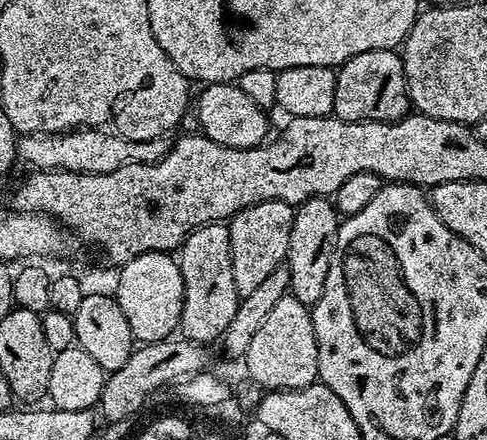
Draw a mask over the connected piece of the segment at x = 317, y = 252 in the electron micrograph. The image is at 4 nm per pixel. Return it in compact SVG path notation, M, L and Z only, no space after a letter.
M326 196L310 198L294 211L290 253L288 255L289 293L307 308L313 308L320 300L320 296L324 296L324 280L328 280L328 268L334 255L339 225L340 215L333 201Z

